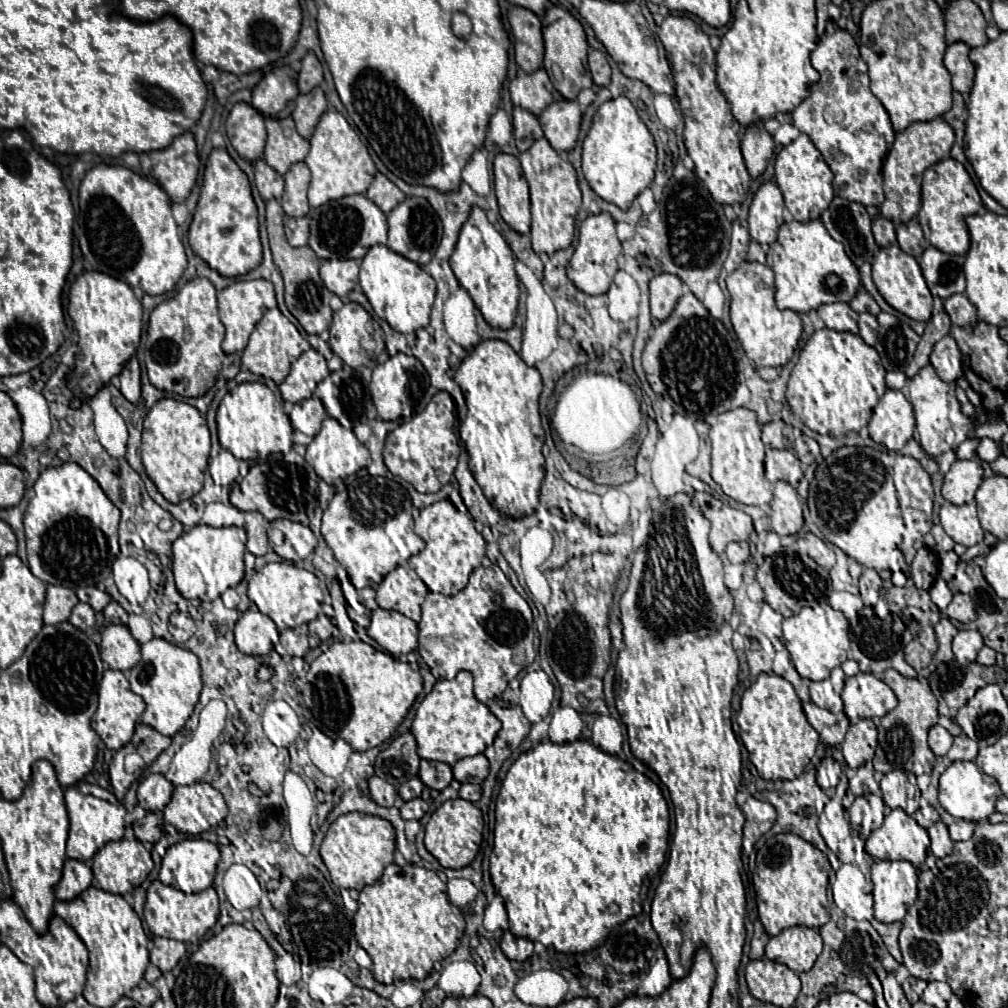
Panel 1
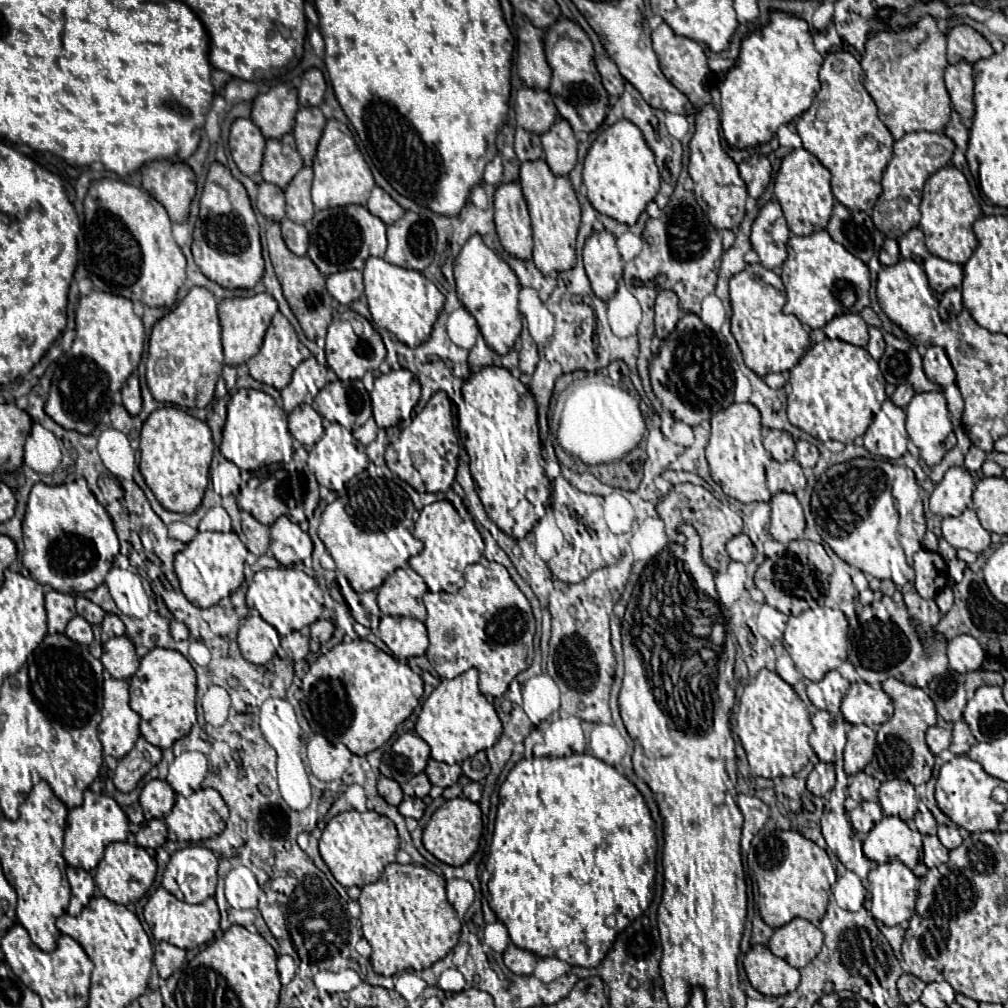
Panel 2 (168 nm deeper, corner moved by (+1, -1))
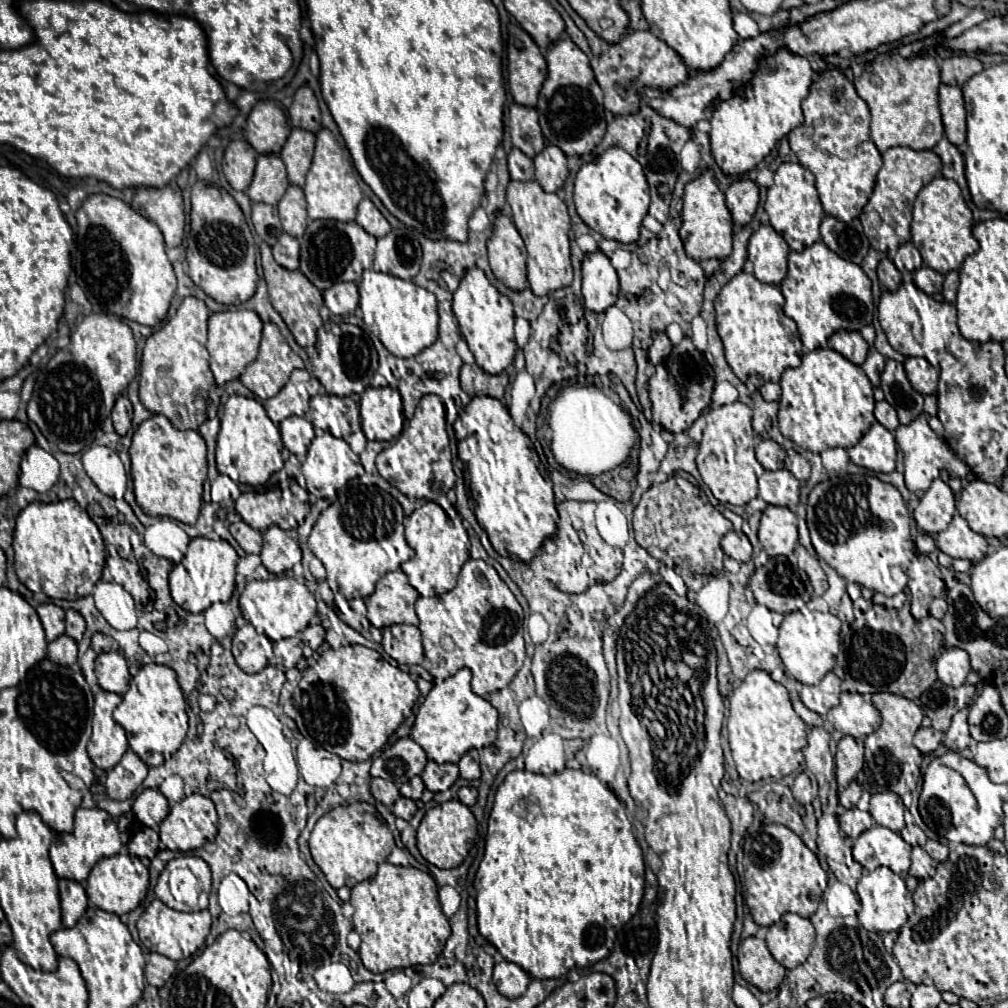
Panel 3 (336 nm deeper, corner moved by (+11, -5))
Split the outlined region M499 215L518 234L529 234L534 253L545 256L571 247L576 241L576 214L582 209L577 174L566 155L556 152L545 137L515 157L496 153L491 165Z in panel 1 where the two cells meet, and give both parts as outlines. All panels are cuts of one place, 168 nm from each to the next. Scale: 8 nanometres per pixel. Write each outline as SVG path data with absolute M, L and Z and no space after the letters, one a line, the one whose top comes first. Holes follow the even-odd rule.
M545 137L539 138L518 160L529 186L531 202L530 240L534 253L545 256L571 247L576 241L576 214L582 209L582 196L577 174L566 155L556 152Z
M496 153L491 165L499 215L509 228L518 234L529 234L531 202L529 186L524 178L518 157Z

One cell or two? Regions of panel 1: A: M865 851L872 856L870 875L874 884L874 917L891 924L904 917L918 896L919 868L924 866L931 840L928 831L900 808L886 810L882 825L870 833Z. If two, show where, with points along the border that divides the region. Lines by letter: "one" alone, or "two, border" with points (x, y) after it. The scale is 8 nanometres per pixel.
A: two, border (872, 860), (906, 859), (918, 868)

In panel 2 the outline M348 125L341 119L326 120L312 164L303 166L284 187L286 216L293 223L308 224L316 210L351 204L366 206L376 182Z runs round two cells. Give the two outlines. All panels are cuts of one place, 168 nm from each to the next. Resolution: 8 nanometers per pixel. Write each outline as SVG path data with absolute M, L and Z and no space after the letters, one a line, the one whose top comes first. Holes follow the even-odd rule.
M341 119L326 120L310 165L314 172L311 196L315 210L351 204L366 206L371 190L376 184L348 125L347 121Z
M303 166L284 187L286 216L293 223L308 224L316 211L311 196L313 176L313 169Z

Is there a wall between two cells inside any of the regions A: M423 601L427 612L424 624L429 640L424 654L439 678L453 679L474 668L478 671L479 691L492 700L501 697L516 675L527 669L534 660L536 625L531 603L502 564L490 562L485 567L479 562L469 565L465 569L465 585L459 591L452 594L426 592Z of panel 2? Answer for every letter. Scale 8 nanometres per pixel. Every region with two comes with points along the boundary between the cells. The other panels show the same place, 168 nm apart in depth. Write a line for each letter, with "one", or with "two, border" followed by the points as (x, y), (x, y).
A: one

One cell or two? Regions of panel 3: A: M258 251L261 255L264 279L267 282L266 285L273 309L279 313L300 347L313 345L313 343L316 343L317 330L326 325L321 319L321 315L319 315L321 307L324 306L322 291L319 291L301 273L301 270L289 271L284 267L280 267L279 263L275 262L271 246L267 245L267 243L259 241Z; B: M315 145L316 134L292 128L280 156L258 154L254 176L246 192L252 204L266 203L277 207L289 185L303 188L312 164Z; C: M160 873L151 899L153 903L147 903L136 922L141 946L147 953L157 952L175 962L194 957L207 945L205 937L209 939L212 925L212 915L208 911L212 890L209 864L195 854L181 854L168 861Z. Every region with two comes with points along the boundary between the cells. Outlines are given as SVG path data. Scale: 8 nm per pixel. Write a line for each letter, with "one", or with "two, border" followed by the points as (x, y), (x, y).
A: one
B: two, border (280, 156), (285, 170), (290, 184)
C: two, border (154, 897), (157, 897), (176, 910), (192, 911), (207, 909)

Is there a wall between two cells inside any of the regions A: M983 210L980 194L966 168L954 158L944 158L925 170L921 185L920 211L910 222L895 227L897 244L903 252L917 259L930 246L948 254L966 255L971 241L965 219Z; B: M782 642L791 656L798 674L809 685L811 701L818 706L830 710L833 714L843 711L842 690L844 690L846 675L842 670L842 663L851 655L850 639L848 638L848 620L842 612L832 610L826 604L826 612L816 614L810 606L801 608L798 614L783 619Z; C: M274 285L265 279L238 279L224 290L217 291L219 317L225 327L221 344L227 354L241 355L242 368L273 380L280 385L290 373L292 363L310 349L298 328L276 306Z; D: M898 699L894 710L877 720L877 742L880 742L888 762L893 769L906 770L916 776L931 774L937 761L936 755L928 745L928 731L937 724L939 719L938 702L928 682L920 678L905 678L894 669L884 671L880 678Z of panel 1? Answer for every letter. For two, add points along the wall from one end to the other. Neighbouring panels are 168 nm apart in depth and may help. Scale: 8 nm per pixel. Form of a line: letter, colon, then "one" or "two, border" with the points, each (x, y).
A: two, border (917, 217), (923, 236), (931, 245)
B: two, border (839, 667), (835, 667), (823, 679), (810, 680), (808, 682)
C: two, border (275, 307), (270, 308), (255, 324), (241, 354)
D: one

